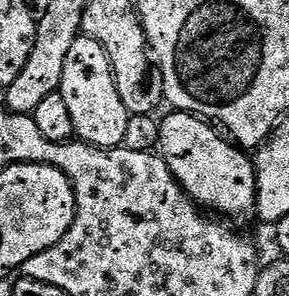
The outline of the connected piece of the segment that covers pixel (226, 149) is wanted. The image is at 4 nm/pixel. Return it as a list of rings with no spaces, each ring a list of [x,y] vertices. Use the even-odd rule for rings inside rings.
[[[178,110],[170,114],[172,116],[164,118],[163,125],[158,125],[157,148],[159,146],[158,151],[163,161],[169,166],[183,191],[199,205],[200,209],[223,218],[230,218],[232,221],[239,220],[250,212],[254,213],[259,195],[256,161],[252,157],[250,160],[247,157],[250,155],[244,149],[232,143],[218,127],[212,126],[203,117]]]

